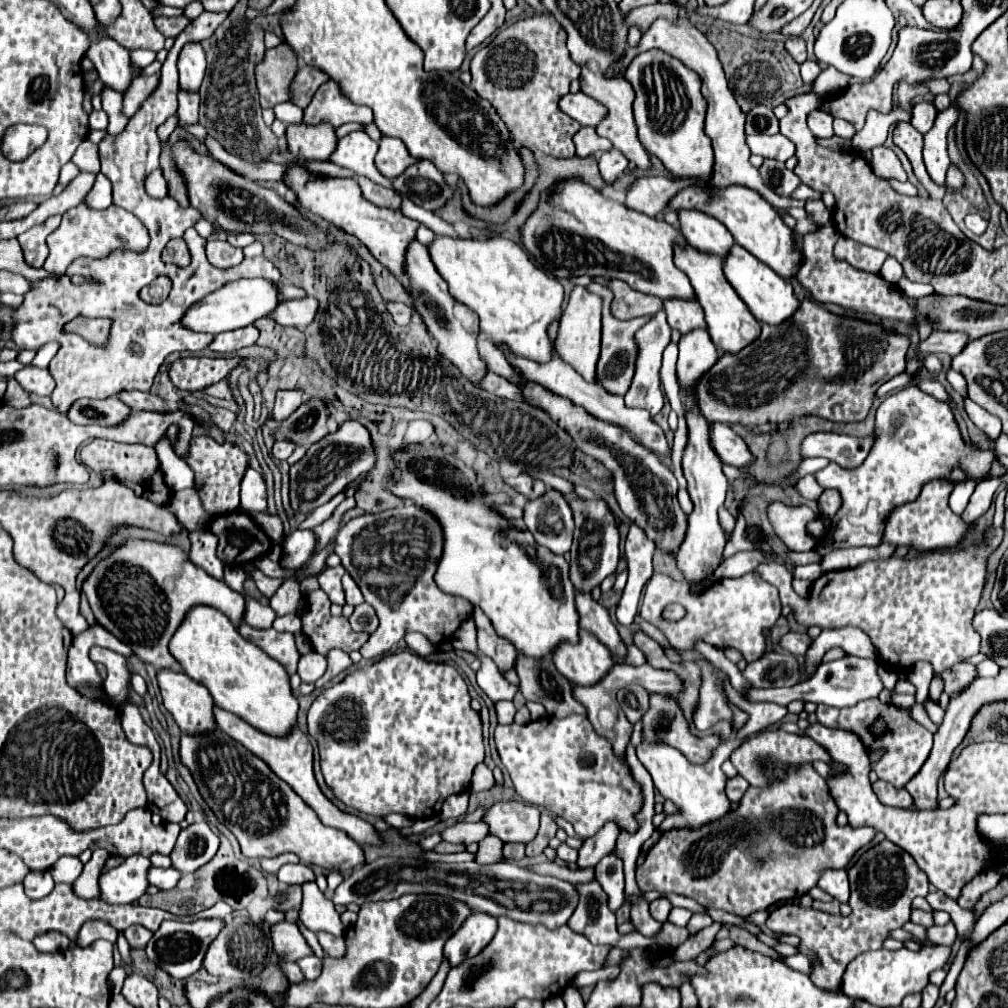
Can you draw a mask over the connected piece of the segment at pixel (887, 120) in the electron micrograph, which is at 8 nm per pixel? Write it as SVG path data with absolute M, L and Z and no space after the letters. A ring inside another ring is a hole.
M897 107L890 114L880 114L880 112L868 112L868 120L864 124L864 130L856 132L856 136L852 138L852 148L862 152L862 150L872 150L880 144L886 142L888 136L888 128L892 124L898 122L910 122L912 113Z

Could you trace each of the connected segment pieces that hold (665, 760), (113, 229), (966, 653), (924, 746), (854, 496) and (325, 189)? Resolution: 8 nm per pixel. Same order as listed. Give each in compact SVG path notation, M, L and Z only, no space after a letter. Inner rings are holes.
M734 735L731 736L728 742L722 742L712 756L704 762L704 764L692 764L680 750L664 744L664 742L644 742L640 746L636 746L636 754L638 760L644 764L644 768L650 772L654 786L658 788L658 792L672 800L680 812L674 816L666 816L666 820L658 826L662 832L668 832L672 828L698 828L702 824L708 824L712 820L722 818L728 810L730 810L730 800L726 798L724 792L724 784L726 784L726 776L720 770L722 762L726 758L730 758L730 754L744 743L747 738L737 739Z
M78 204L76 208L70 208L62 216L62 224L48 236L48 248L50 256L46 258L44 270L64 274L66 268L72 264L72 260L80 256L90 258L102 258L110 254L116 248L128 248L128 250L146 250L148 246L148 234L132 234L130 216L122 216L122 208L110 206L106 210L92 210L84 204Z
M990 526L990 528L986 530L986 534L984 534L984 540L982 540L980 544L974 544L974 546L968 546L968 548L922 552L917 556L914 556L914 558L890 556L890 558L884 558L884 560L868 560L868 562L862 562L862 564L856 566L856 568L844 568L844 570L840 570L840 572L828 572L828 574L822 574L822 576L812 584L812 590L810 590L810 596L808 596L808 598L800 598L800 596L794 592L794 588L792 588L792 576L790 576L790 572L786 570L786 566L776 564L776 562L772 562L772 564L760 564L760 566L756 568L756 572L758 572L764 580L772 582L772 584L780 590L780 600L782 600L782 604L788 604L788 606L794 610L796 620L798 620L802 626L806 626L806 628L810 628L810 626L814 626L814 624L820 626L820 628L858 626L860 630L864 630L864 632L872 638L872 644L878 648L878 658L880 658L882 662L894 666L896 670L908 670L908 668L914 666L918 660L926 660L926 662L930 662L930 664L934 666L934 672L942 672L942 670L946 670L946 668L952 668L956 662L962 662L964 658L970 658L970 656L974 656L974 654L980 652L980 634L974 630L974 626L972 626L972 618L974 618L976 606L978 606L980 596L982 596L982 588L984 588L984 580L986 580L986 562L988 562L990 554L1000 546L1000 542L1002 542L1002 528Z
M878 698L858 702L852 708L818 706L816 716L818 716L818 722L822 722L828 728L840 728L840 730L854 732L868 750L886 748L886 754L882 756L882 760L872 764L872 770L878 774L880 780L886 780L892 786L908 784L918 774L918 770L922 768L922 764L926 762L932 750L932 732L928 732L918 722L914 722L910 718L910 710L902 710L892 704L882 704Z
M918 386L902 388L880 404L876 412L876 444L856 470L842 468L840 476L840 466L830 462L824 470L816 472L818 484L838 490L842 498L832 518L832 528L826 532L824 542L816 546L816 552L826 556L834 548L880 546L884 518L896 506L914 502L926 482L934 478L946 478L950 482L984 478L992 460L994 454L990 450L978 450L964 442L948 404L924 394Z
M294 162L286 166L286 176L282 182L296 194L296 200L304 210L356 236L372 252L372 256L382 262L394 276L404 276L404 252L408 248L408 242L412 242L412 238L416 236L416 228L420 226L420 222L406 218L400 210L374 206L360 194L360 186L354 178L332 178L316 174L304 164Z

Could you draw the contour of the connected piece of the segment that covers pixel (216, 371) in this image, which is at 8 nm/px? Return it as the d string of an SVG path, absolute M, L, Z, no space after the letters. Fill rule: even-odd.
M187 357L178 359L171 365L169 377L180 390L201 391L224 380L238 362L240 360L236 358L212 360L212 358Z

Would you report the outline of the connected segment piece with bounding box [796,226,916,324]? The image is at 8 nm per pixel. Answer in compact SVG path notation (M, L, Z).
M822 226L822 228L810 232L806 236L806 240L802 240L804 262L802 262L796 278L810 292L812 300L822 302L822 304L832 302L832 304L840 304L846 308L854 308L860 314L872 312L874 318L882 324L886 324L888 320L906 320L906 322L916 320L916 312L908 306L908 302L904 302L904 298L898 296L896 292L888 292L888 282L882 276L854 270L852 266L846 266L844 262L838 262L832 256L834 244L836 244L836 234L838 234L836 226Z

